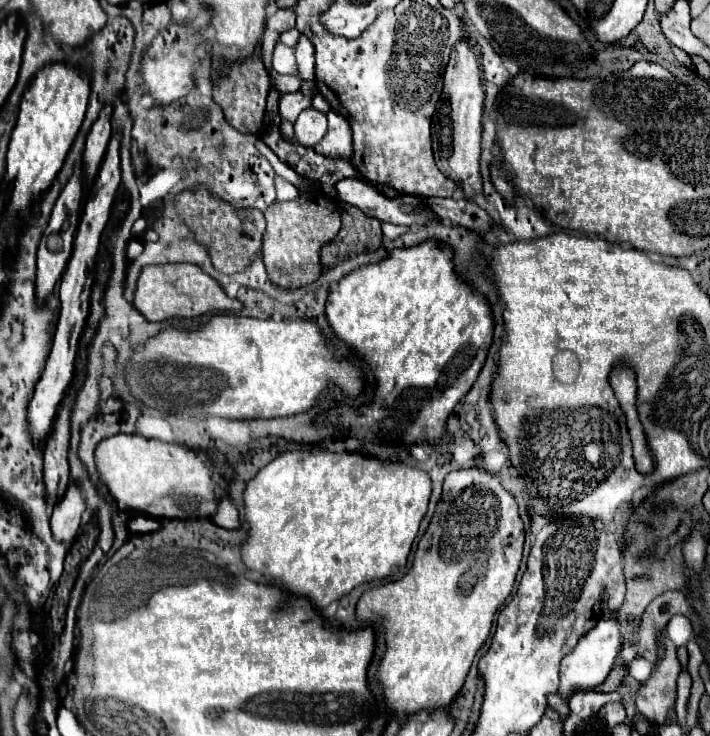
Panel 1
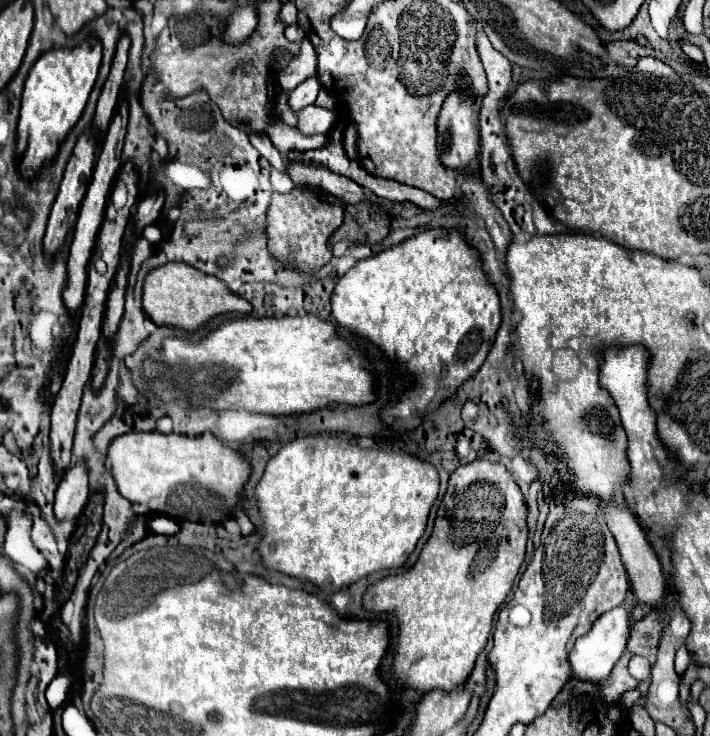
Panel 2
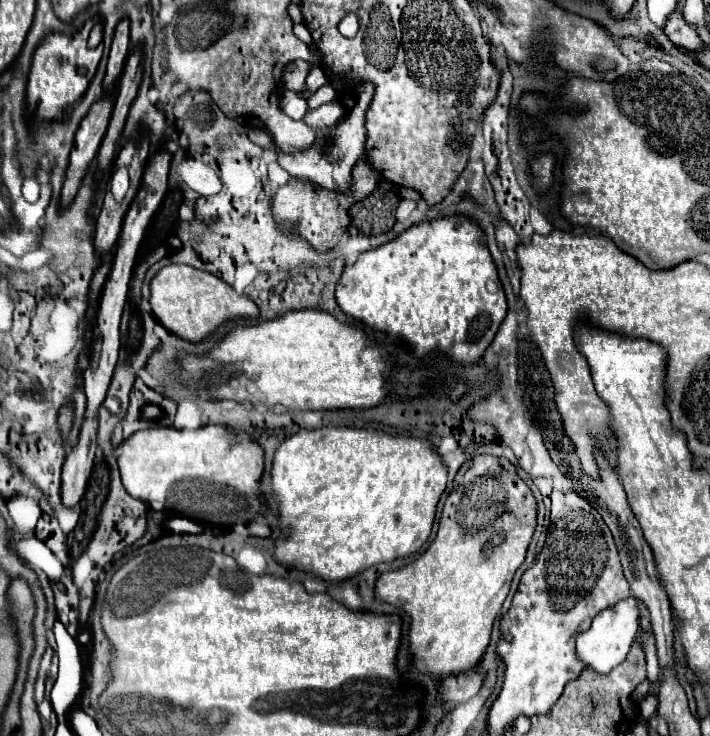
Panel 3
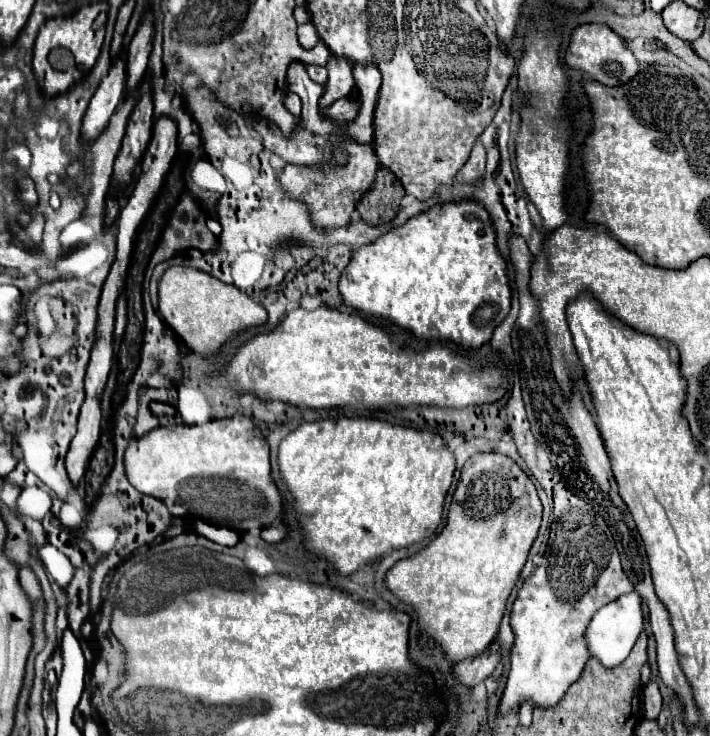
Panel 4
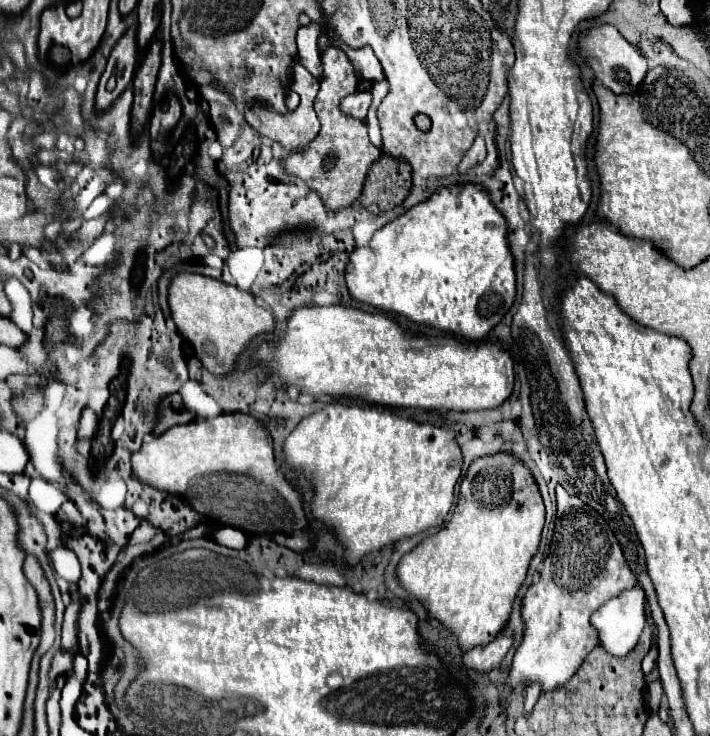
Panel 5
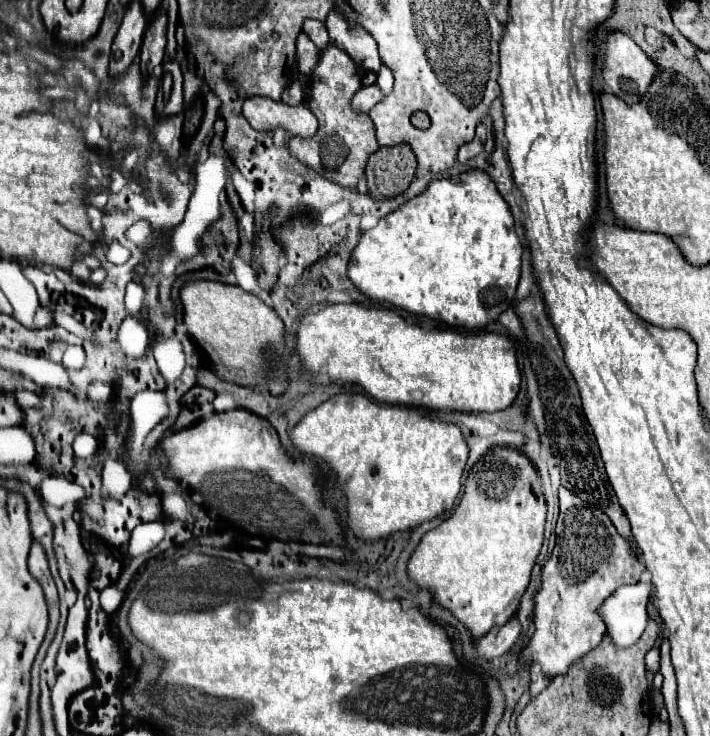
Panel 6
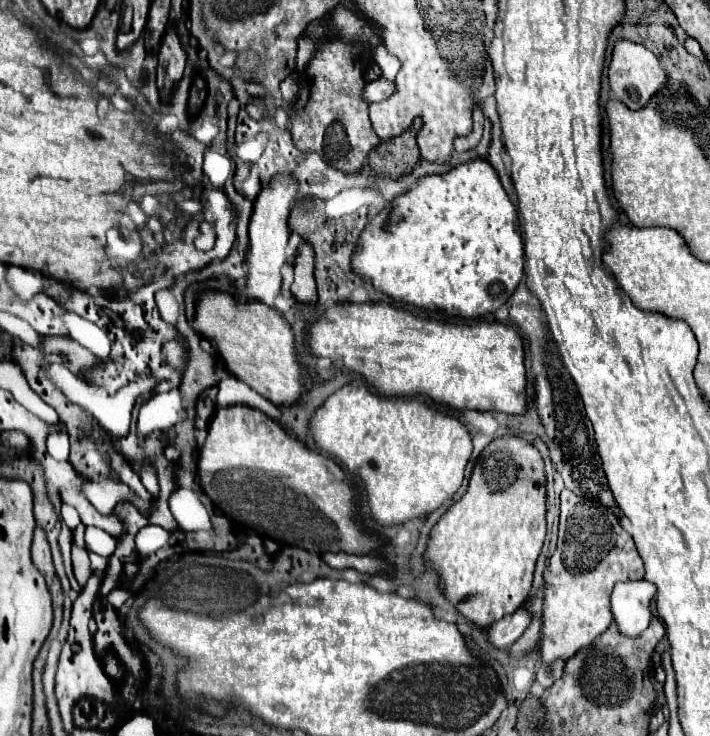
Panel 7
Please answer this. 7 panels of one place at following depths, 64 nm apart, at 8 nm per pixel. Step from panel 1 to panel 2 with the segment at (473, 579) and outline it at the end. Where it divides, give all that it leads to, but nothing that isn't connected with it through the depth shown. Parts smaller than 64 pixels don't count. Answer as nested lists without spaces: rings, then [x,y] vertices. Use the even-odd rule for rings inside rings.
[[[476,458],[474,462],[460,464],[450,476],[434,526],[432,538],[426,542],[420,558],[410,570],[374,582],[364,594],[366,610],[394,614],[400,620],[394,672],[404,686],[412,686],[422,694],[428,694],[434,688],[450,690],[464,684],[470,676],[478,654],[488,642],[492,618],[506,600],[518,568],[524,562],[528,506],[516,480],[502,462]]]

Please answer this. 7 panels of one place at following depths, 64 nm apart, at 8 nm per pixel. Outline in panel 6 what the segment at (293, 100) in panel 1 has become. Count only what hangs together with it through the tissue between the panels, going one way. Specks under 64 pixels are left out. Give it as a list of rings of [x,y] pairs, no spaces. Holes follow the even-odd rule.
[[[302,32],[297,38],[296,43],[296,59],[297,69],[300,74],[306,76],[312,73],[312,68],[318,60],[318,54],[320,50],[312,44],[312,40]]]

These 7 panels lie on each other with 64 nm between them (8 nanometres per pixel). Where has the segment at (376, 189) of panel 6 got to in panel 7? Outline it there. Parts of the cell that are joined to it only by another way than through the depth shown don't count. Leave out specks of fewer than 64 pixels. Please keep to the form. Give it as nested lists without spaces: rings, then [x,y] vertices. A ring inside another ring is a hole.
[[[416,118],[412,126],[400,136],[382,140],[376,148],[372,148],[368,166],[376,174],[392,176],[392,178],[400,178],[408,170],[412,170],[420,160],[420,150],[416,144],[416,132],[420,130],[420,126],[422,126],[422,120]]]

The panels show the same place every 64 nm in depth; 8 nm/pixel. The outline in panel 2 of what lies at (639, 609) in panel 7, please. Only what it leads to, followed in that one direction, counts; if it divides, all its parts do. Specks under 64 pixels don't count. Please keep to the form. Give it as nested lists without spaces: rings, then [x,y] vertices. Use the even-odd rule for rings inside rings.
[[[618,606],[610,612],[604,612],[592,624],[592,628],[576,640],[576,646],[570,652],[570,666],[572,666],[574,678],[594,682],[594,680],[600,680],[600,678],[608,676],[610,670],[614,668],[614,664],[626,652],[626,644],[628,644],[628,638],[630,638],[630,628],[632,628],[632,614],[624,606]]]

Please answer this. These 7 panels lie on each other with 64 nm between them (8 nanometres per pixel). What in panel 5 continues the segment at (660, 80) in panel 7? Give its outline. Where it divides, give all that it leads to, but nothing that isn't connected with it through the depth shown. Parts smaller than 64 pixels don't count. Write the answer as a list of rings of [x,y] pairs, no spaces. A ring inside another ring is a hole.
[[[602,24],[598,28],[592,28],[586,36],[582,36],[580,40],[580,50],[582,54],[588,58],[596,78],[602,82],[602,86],[606,86],[608,90],[612,90],[614,94],[628,94],[634,96],[644,80],[644,76],[648,74],[648,64],[646,58],[640,54],[638,46],[630,44],[614,26],[610,24]]]

